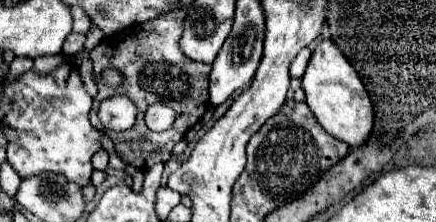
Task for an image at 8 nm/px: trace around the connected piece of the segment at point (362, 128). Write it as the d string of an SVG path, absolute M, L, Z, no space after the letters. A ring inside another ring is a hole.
M333 41L319 43L319 47L311 53L311 61L303 75L303 89L307 93L307 105L329 135L349 147L365 145L373 131L373 103L365 91L365 85L359 81L359 75Z

